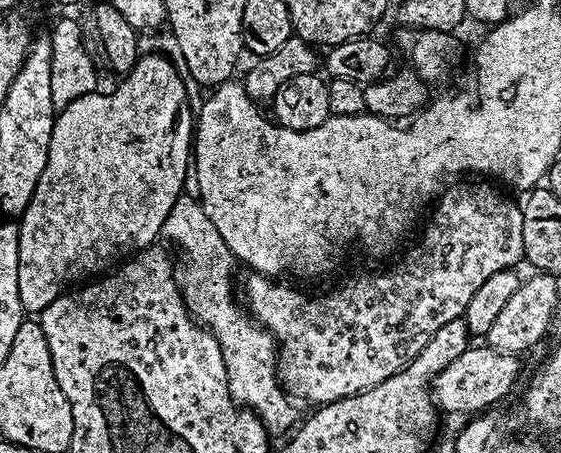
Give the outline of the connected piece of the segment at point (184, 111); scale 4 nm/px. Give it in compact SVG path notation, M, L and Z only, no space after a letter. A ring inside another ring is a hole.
M142 54L122 79L125 80L110 95L98 89L56 112L47 165L27 209L21 214L19 301L22 312L41 312L66 289L108 272L114 266L113 259L132 256L135 249L156 244L167 213L171 213L171 205L182 194L195 134L195 112L189 107L184 78L164 54Z

